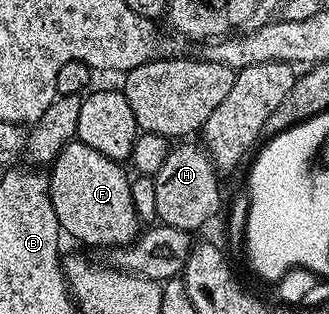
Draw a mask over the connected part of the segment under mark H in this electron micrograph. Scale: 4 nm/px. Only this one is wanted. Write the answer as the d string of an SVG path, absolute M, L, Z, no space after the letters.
M181 141L170 150L159 173L152 176L155 185L155 213L166 227L197 233L204 223L209 223L221 207L221 183L219 172L213 165L204 146L197 147L193 141Z

